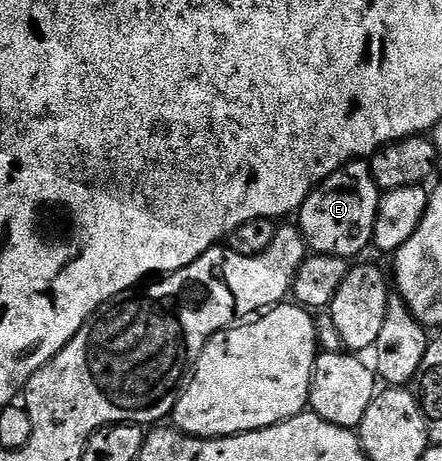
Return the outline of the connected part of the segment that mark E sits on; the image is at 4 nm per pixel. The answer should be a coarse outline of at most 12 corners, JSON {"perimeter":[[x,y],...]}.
{"perimeter":[[365,160],[307,196],[299,229],[313,254],[370,249],[383,191]]}

